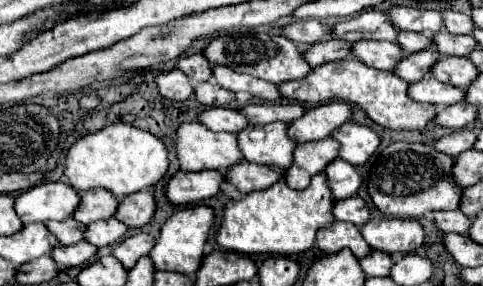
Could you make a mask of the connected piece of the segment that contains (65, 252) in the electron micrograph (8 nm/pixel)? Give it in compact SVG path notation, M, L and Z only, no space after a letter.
M76 242L76 244L70 244L70 246L62 246L62 244L56 244L54 250L52 250L52 258L56 260L56 264L60 268L70 268L70 266L80 266L84 264L86 260L94 258L96 254L96 246L88 244L88 242Z

